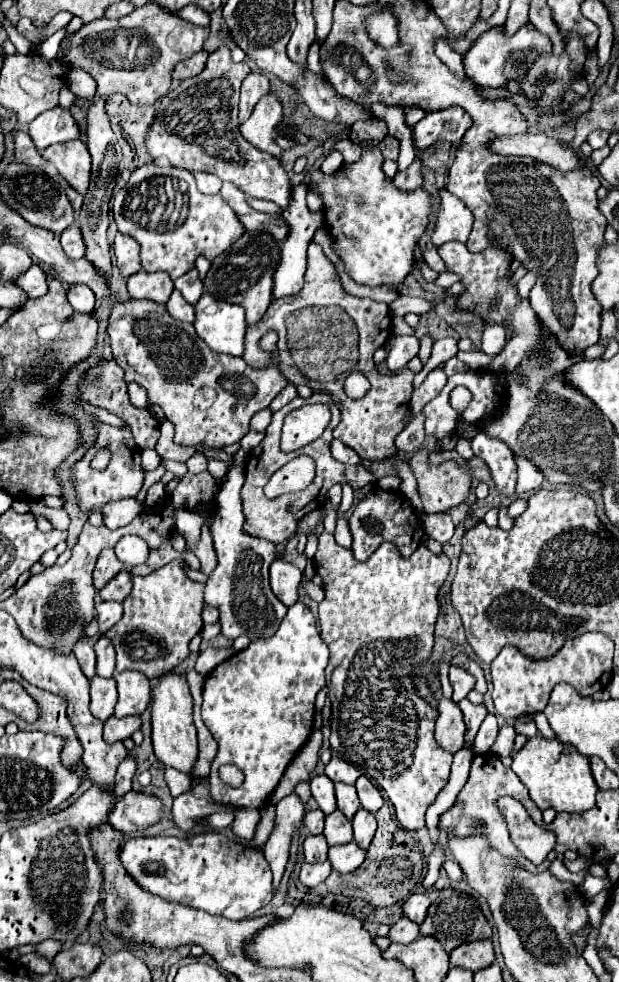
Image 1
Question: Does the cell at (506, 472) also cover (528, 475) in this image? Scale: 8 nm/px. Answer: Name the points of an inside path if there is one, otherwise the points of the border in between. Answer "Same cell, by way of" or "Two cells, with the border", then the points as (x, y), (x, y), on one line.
Two cells, with the border (513, 498), (517, 482), (517, 464), (515, 457)

